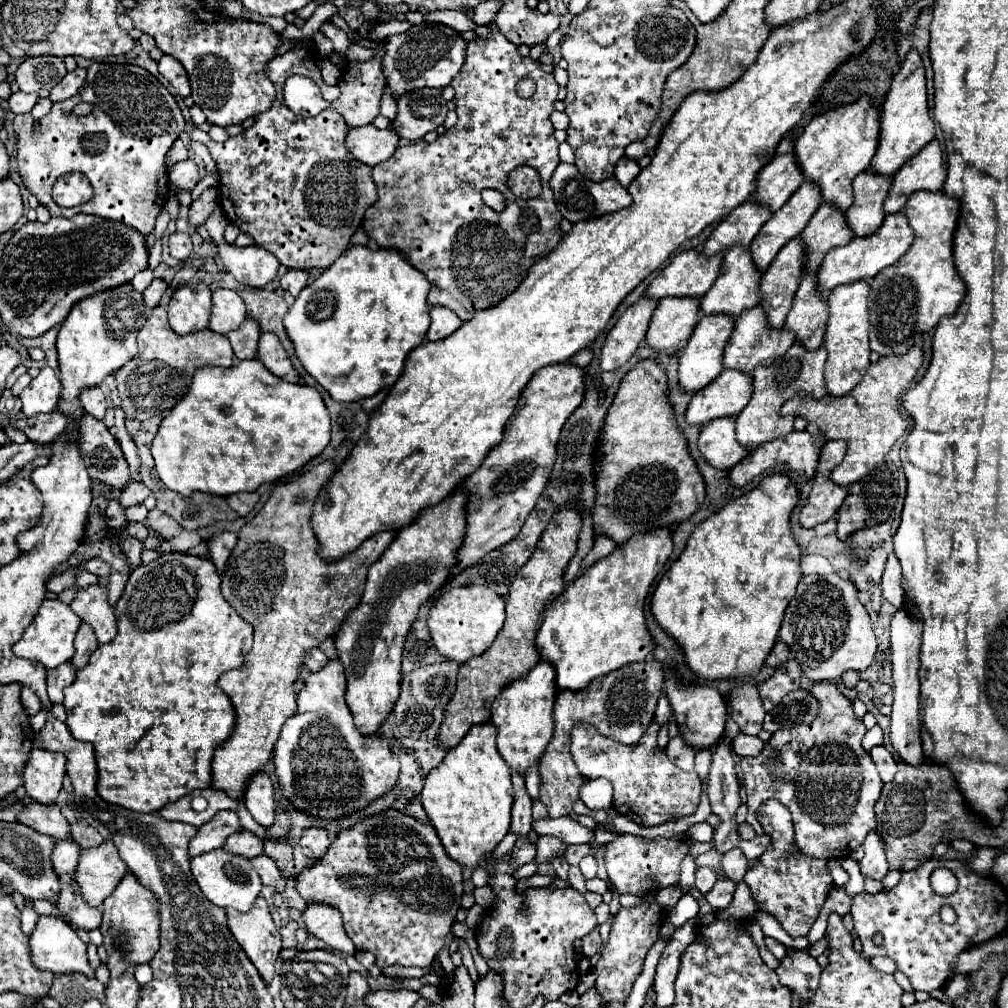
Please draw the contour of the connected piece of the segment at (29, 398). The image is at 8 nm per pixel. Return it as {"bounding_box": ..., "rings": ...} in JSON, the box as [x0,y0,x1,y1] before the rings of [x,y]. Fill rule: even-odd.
{"bounding_box":[19,367,59,417],"rings":[[[43,367],[19,397],[23,401],[25,417],[55,411],[55,405],[59,401],[59,379],[55,371],[51,367]]]}

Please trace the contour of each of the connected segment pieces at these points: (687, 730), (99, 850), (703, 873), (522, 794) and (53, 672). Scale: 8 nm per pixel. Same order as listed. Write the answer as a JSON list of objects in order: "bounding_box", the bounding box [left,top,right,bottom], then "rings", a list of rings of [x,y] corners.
[{"bounding_box":[665,673,729,749],"rings":[[[671,673],[665,679],[665,691],[667,691],[667,699],[673,707],[673,715],[679,725],[681,737],[685,739],[687,745],[691,745],[695,749],[705,749],[705,747],[713,747],[723,737],[725,721],[727,721],[729,713],[727,713],[727,703],[717,689],[707,687],[707,685],[683,685],[681,677]]]},{"bounding_box":[75,841,127,907],"rings":[[[105,841],[99,847],[81,851],[75,883],[83,889],[83,899],[99,907],[115,891],[125,873],[127,865],[119,857],[113,841]]]},{"bounding_box":[695,867,717,895],"rings":[[[699,867],[697,873],[695,873],[695,887],[705,895],[711,891],[711,887],[715,885],[717,881],[717,875],[715,875],[715,869],[711,867]]]},{"bounding_box":[511,771,533,835],"rings":[[[511,771],[515,801],[513,801],[513,817],[511,817],[511,829],[515,835],[527,835],[531,831],[531,805],[533,799],[529,797],[525,789],[525,775],[521,771]]]},{"bounding_box":[46,661,77,703],"rings":[[[70,661],[46,671],[47,693],[51,703],[63,701],[63,689],[75,681],[75,675],[77,671]]]}]

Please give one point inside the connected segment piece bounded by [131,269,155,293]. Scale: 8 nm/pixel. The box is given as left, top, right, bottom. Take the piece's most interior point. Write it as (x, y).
(141, 281)

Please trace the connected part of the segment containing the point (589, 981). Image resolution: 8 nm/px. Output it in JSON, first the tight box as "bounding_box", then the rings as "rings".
{"bounding_box":[575,968,596,995],"rings":[[[593,968],[590,971],[590,974],[583,975],[583,977],[582,975],[580,976],[575,991],[579,995],[584,994],[587,990],[589,990],[591,987],[595,985],[595,980],[596,980],[596,969]]]}

